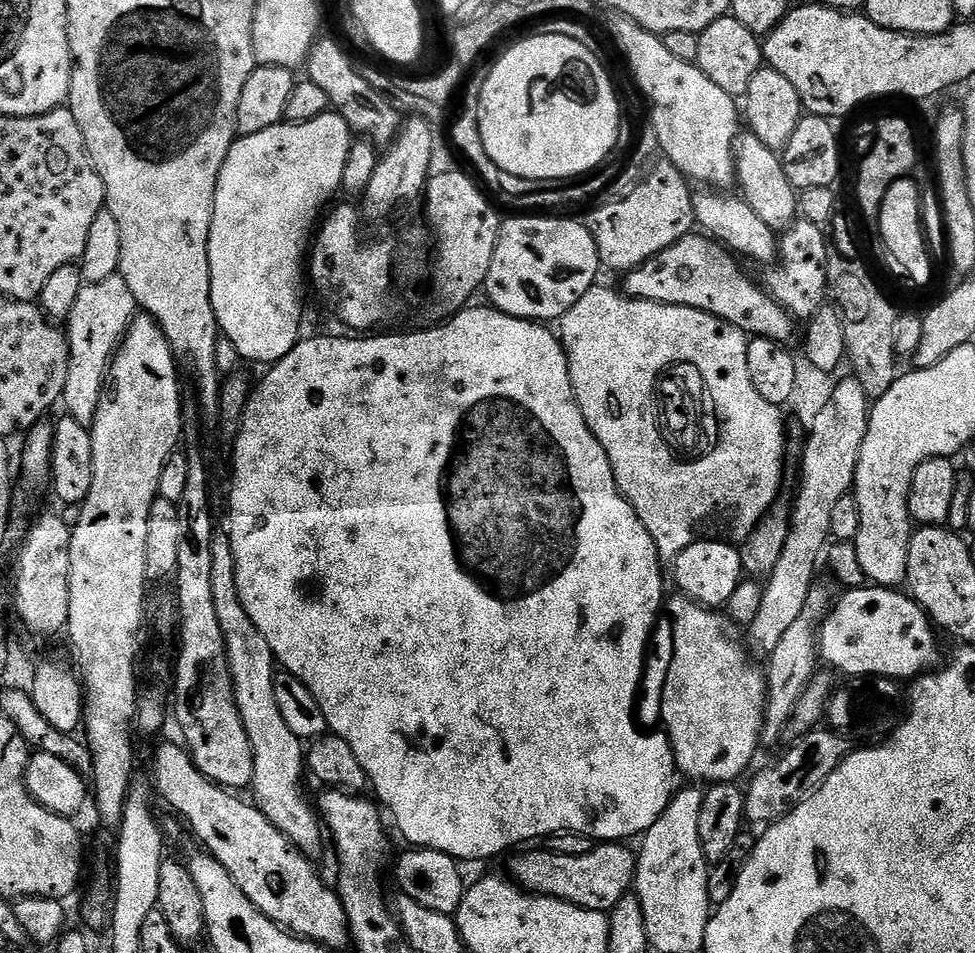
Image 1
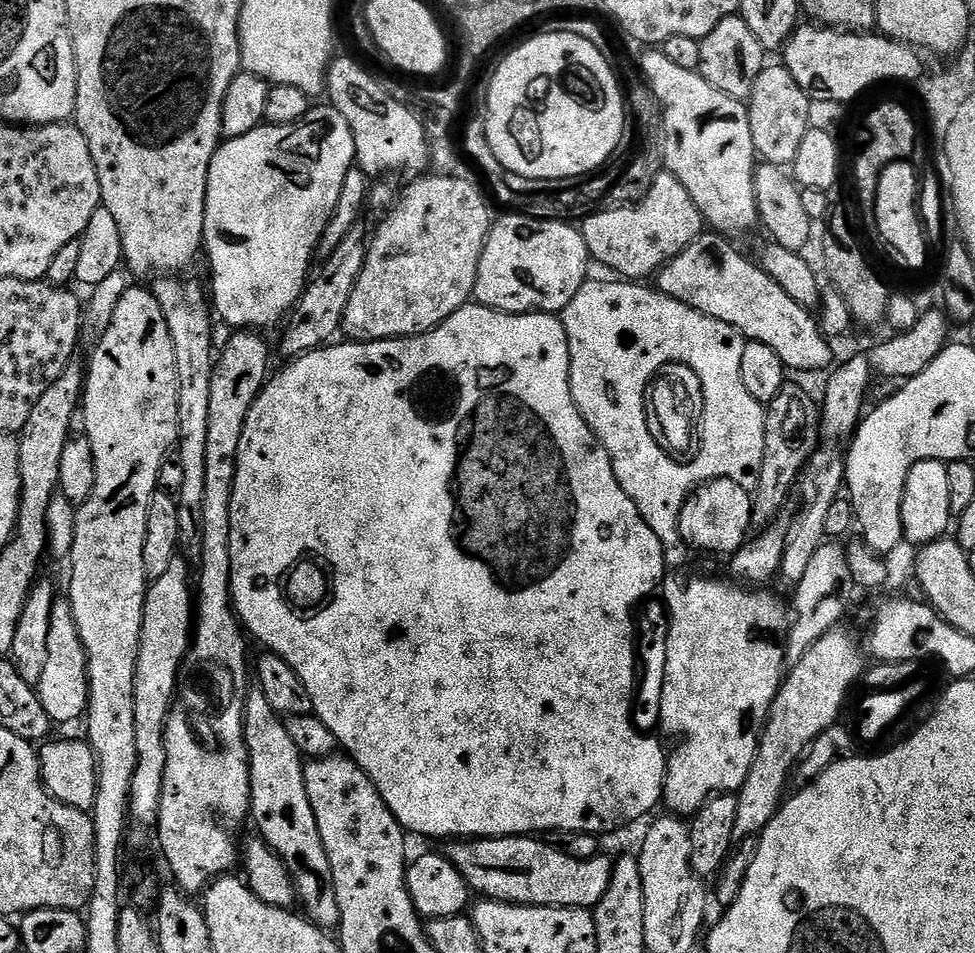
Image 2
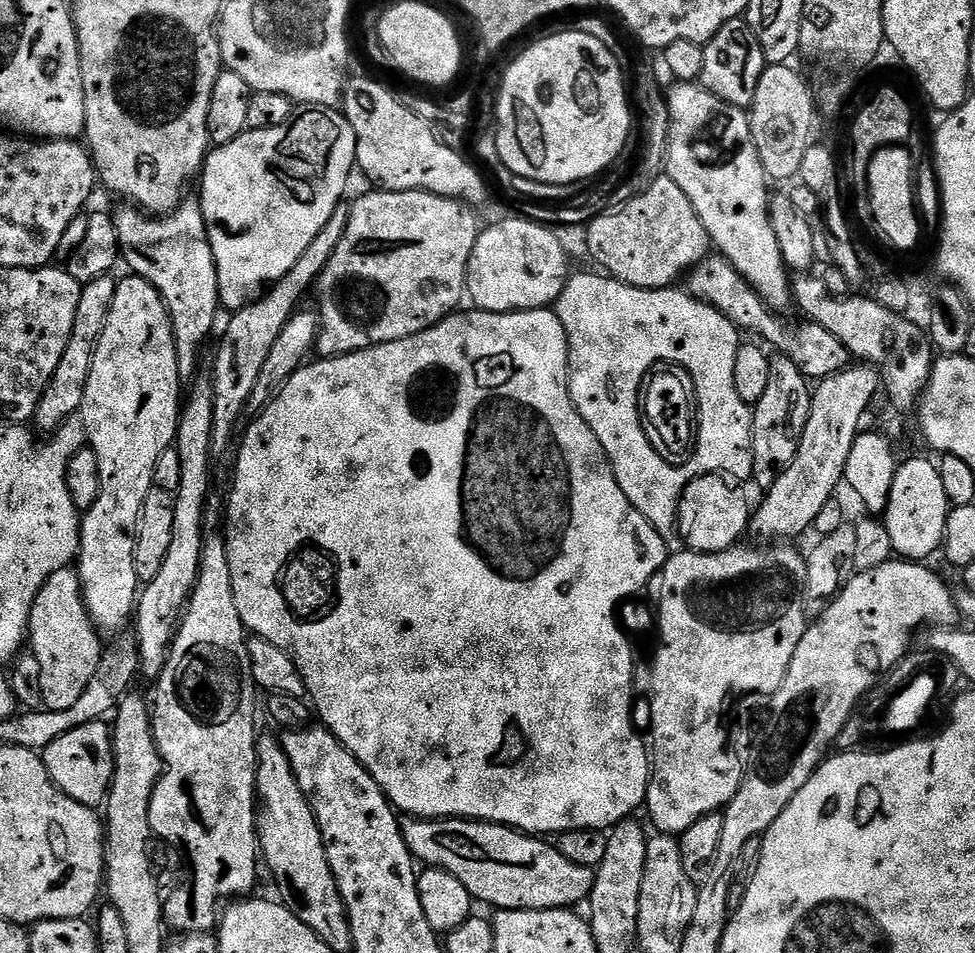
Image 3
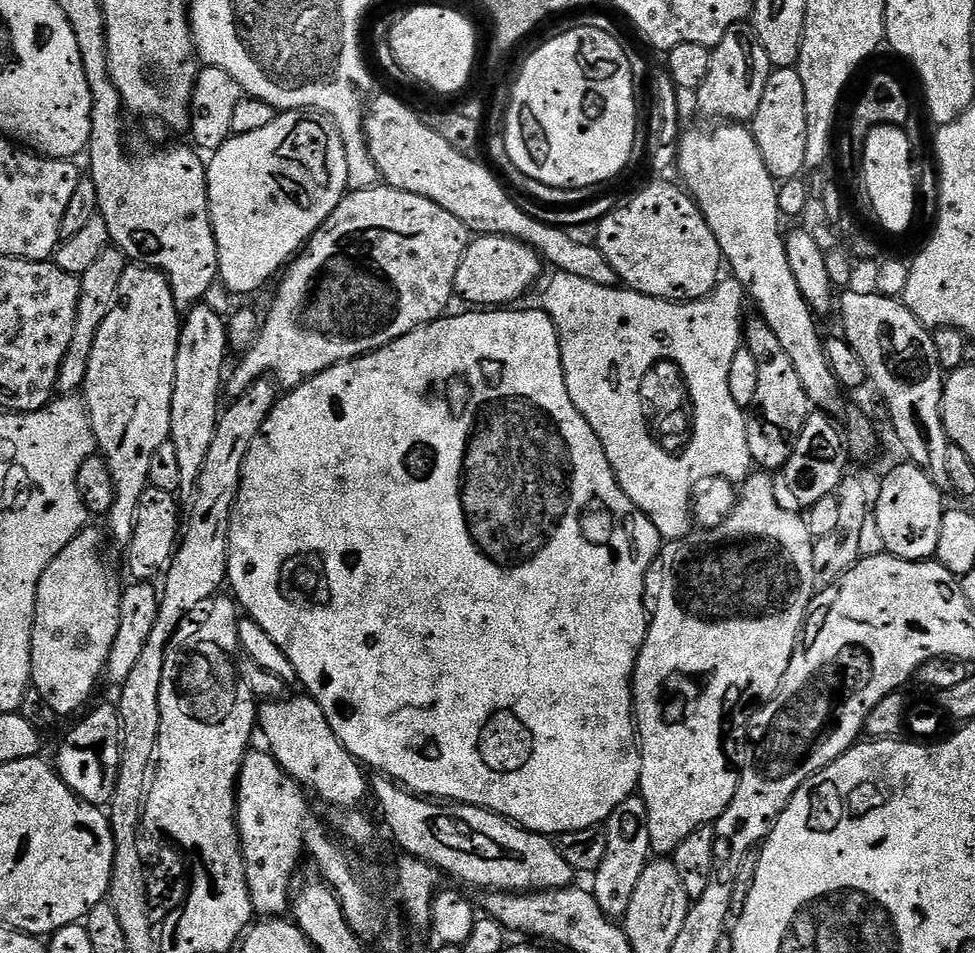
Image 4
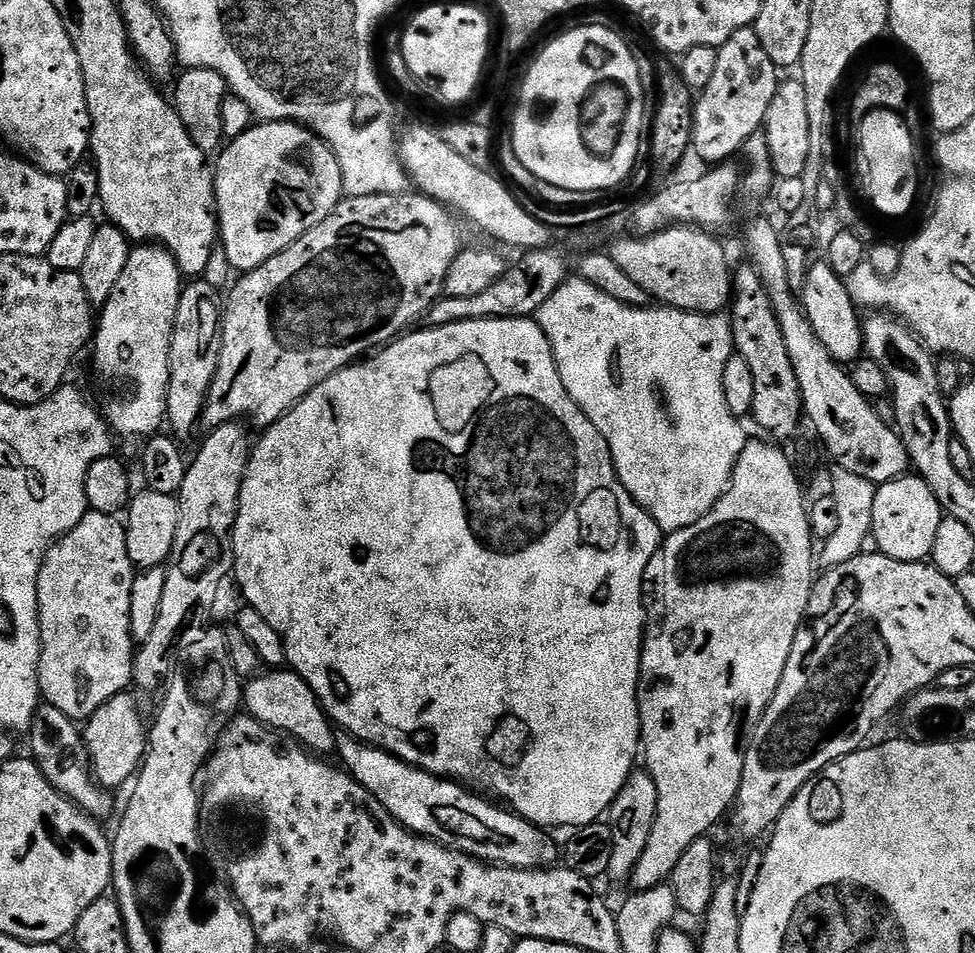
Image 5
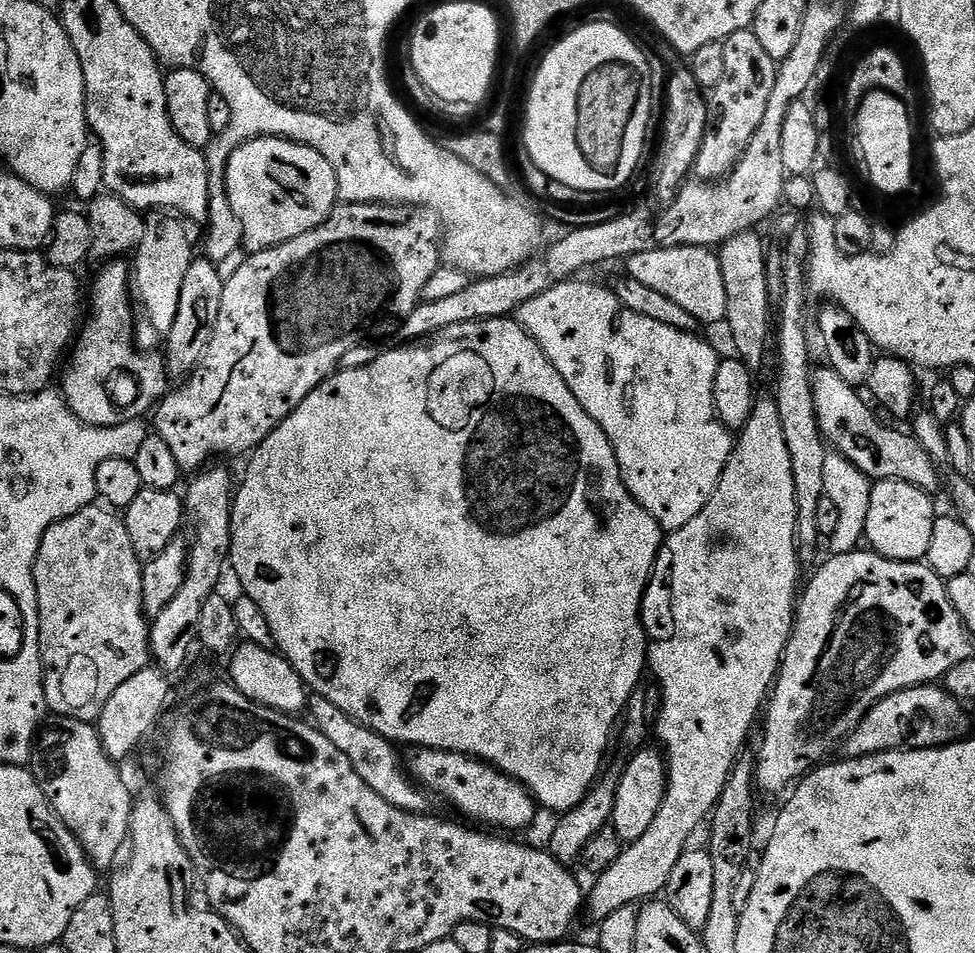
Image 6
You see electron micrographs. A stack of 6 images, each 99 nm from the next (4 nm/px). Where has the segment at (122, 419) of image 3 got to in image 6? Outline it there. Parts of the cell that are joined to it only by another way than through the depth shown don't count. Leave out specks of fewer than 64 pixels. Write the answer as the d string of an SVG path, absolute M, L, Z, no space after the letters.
M168 218L161 224L152 224L146 238L134 253L136 265L130 268L130 291L135 303L144 307L148 320L166 334L174 326L178 314L178 298L182 298L182 281L186 279L186 270L190 270L194 253L192 253L192 232L189 225L180 218Z

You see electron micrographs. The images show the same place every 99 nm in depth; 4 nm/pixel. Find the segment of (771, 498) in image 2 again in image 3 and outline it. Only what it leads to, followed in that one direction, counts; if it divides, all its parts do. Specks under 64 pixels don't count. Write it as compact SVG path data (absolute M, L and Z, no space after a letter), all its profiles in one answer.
M776 354L771 357L770 382L766 386L766 394L762 394L752 408L752 480L761 490L772 488L790 462L794 462L802 430L806 430L806 422L810 418L812 393L808 377L798 370L798 366L794 366L794 362L790 362L788 356Z

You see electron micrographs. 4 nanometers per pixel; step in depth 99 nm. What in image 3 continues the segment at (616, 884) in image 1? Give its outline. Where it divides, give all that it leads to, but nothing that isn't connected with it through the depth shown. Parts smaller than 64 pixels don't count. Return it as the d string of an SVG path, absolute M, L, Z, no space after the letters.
M408 818L401 823L400 829L406 838L406 846L421 865L441 868L454 874L454 878L458 878L458 882L462 882L462 886L470 890L473 901L480 903L481 900L482 903L489 904L492 910L571 909L573 906L583 905L594 886L596 873L593 869L577 866L575 862L562 858L562 854L558 854L558 850L554 850L547 839L536 834L518 832L515 828L507 828L505 824L459 818Z

